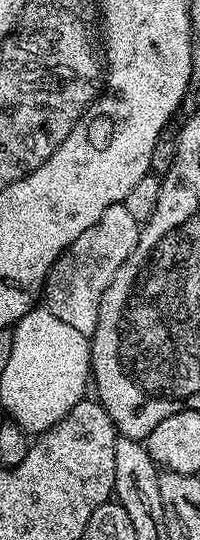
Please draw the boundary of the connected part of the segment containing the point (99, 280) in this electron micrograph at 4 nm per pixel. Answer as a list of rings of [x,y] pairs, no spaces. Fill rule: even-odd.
[[[122,203],[109,206],[109,210],[105,210],[105,214],[101,214],[101,218],[97,218],[97,222],[93,226],[89,226],[89,230],[85,230],[85,234],[81,234],[81,238],[77,238],[77,242],[68,246],[59,255],[57,262],[53,262],[47,275],[47,281],[43,283],[41,300],[46,308],[53,314],[57,314],[57,318],[61,318],[61,322],[73,326],[73,330],[81,330],[81,334],[90,337],[97,326],[99,299],[103,296],[103,291],[107,289],[111,276],[117,274],[117,270],[121,270],[121,262],[125,262],[125,258],[129,258],[129,254],[133,254],[133,250],[137,246],[140,227],[140,224],[129,215],[129,210],[125,210]]]

